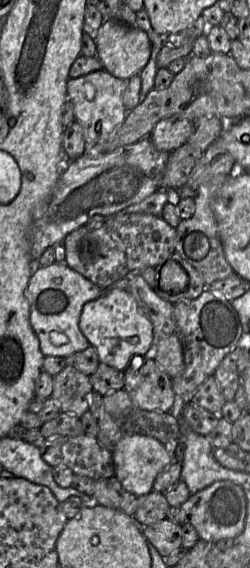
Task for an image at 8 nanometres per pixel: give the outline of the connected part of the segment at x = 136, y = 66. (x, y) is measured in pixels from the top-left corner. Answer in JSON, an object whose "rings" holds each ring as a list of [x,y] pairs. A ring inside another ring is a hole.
{"rings":[[[117,20],[104,21],[94,41],[104,70],[126,81],[139,75],[151,57],[147,33]]]}

